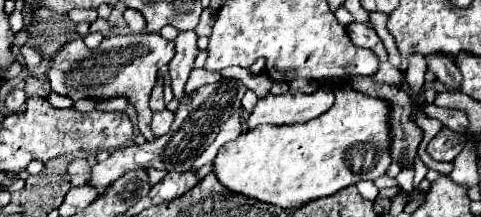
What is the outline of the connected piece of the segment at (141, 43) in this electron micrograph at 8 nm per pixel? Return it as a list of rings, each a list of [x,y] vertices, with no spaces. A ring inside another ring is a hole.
[[[129,33],[129,35],[113,35],[103,39],[97,49],[87,49],[83,39],[73,39],[59,51],[45,69],[45,77],[57,95],[65,95],[73,101],[79,99],[97,99],[105,101],[111,97],[125,97],[129,105],[137,111],[137,127],[145,139],[155,139],[151,135],[151,109],[149,109],[149,93],[153,83],[139,83],[139,81],[155,81],[155,71],[167,65],[175,55],[173,41],[163,39],[155,33]],[[137,69],[149,71],[149,75],[135,75]]]

